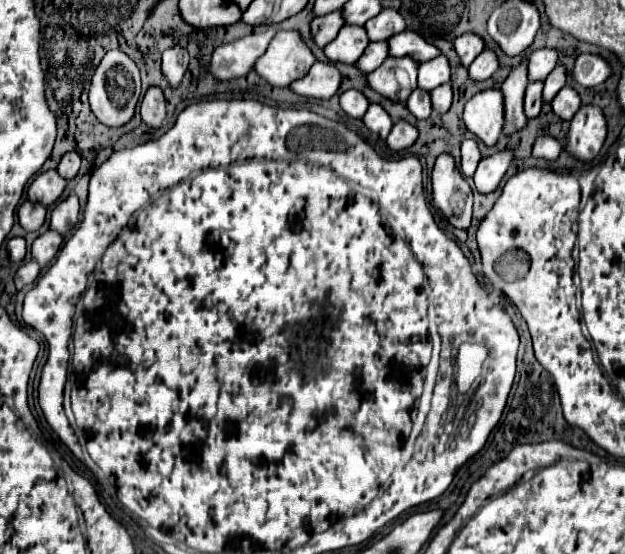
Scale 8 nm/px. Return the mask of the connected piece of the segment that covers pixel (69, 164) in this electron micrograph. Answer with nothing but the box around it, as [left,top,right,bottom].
[58,152,80,180]

